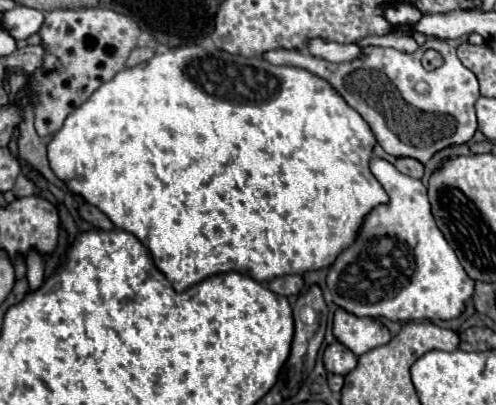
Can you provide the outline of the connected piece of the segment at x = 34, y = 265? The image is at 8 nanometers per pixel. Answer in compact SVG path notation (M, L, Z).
M29 253L29 257L27 257L27 281L29 281L29 289L37 291L43 285L43 277L45 277L45 265L43 265L41 255Z

